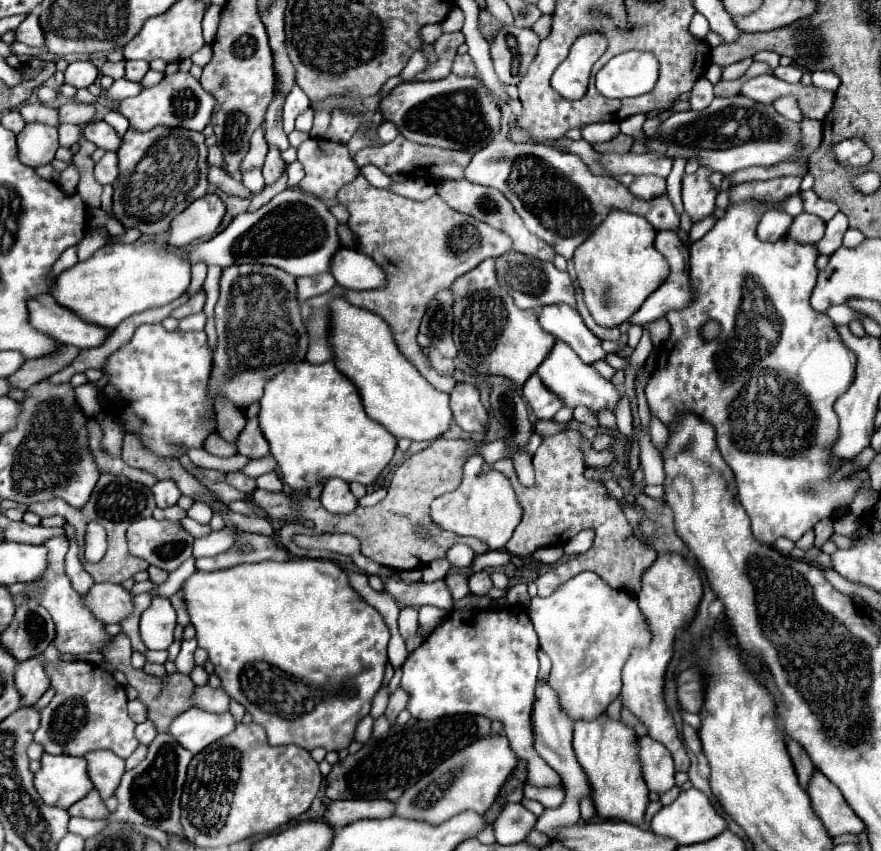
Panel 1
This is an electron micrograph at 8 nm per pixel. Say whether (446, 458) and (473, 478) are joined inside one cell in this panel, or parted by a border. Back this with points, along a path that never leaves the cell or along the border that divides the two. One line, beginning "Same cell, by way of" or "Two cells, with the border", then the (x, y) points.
Two cells, with the border (432, 516), (430, 512), (432, 502), (436, 498), (456, 490), (463, 478), (464, 464), (472, 456), (480, 454)

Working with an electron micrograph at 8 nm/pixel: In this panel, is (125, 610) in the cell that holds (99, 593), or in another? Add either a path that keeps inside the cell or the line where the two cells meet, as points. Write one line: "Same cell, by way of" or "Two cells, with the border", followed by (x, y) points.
Same cell, by way of (107, 608)

